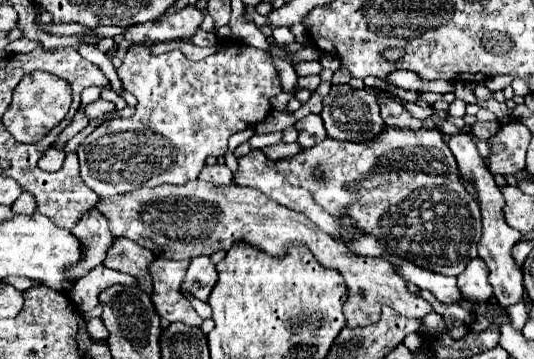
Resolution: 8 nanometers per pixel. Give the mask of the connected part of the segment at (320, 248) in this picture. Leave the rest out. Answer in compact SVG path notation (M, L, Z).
M188 181L186 185L160 185L156 189L136 189L130 193L122 193L110 199L98 199L98 203L94 205L108 221L112 235L116 237L126 237L146 249L150 249L156 257L168 257L168 259L190 259L190 257L198 257L198 255L212 255L216 251L228 251L234 243L244 241L250 243L258 249L264 249L268 255L284 255L290 243L304 243L306 247L310 247L310 251L314 253L314 257L324 263L328 269L336 269L348 287L348 299L344 305L344 315L350 327L366 327L376 323L381 316L380 305L390 305L392 309L396 309L400 315L406 317L416 317L416 319L424 319L428 313L432 313L432 307L428 301L424 301L422 297L414 295L408 291L404 279L400 275L396 275L396 271L392 269L392 265L388 265L386 261L380 259L372 259L372 257L352 257L352 253L344 253L344 245L336 245L336 241L320 231L312 221L308 221L308 217L286 209L282 205L276 205L276 201L268 199L264 193L256 191L256 189L244 189L240 185L212 185L208 181Z

